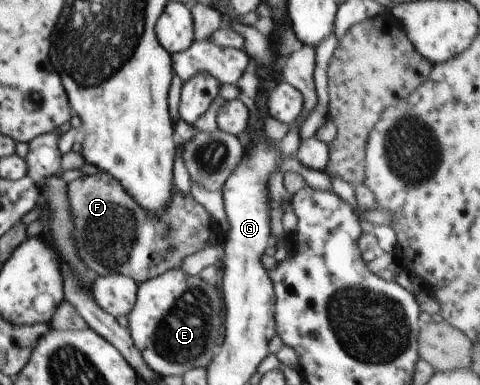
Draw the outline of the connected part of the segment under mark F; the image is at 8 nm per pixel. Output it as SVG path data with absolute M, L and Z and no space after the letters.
M100 172L95 175L84 175L84 177L67 183L67 192L69 195L69 204L71 212L73 213L74 222L74 237L77 245L77 250L82 261L87 265L89 269L93 269L99 276L105 276L108 274L122 274L132 278L137 283L148 281L155 278L165 271L180 268L180 263L188 257L188 255L194 255L197 251L202 251L206 247L211 245L211 239L216 238L212 233L212 216L206 211L203 205L200 205L192 195L184 195L176 186L172 188L171 198L169 201L169 207L162 210L159 214L152 217L152 214L146 215L146 211L140 207L140 204L122 187L120 181L115 177L112 177L109 173Z

